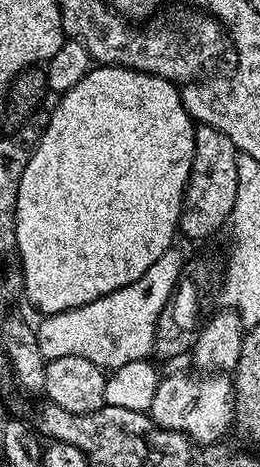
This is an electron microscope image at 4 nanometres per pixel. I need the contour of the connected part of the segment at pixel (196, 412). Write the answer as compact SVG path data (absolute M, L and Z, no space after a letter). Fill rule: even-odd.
M223 373L167 375L158 380L149 410L158 427L190 435L193 441L213 442L232 430L235 417L235 389L232 380Z

